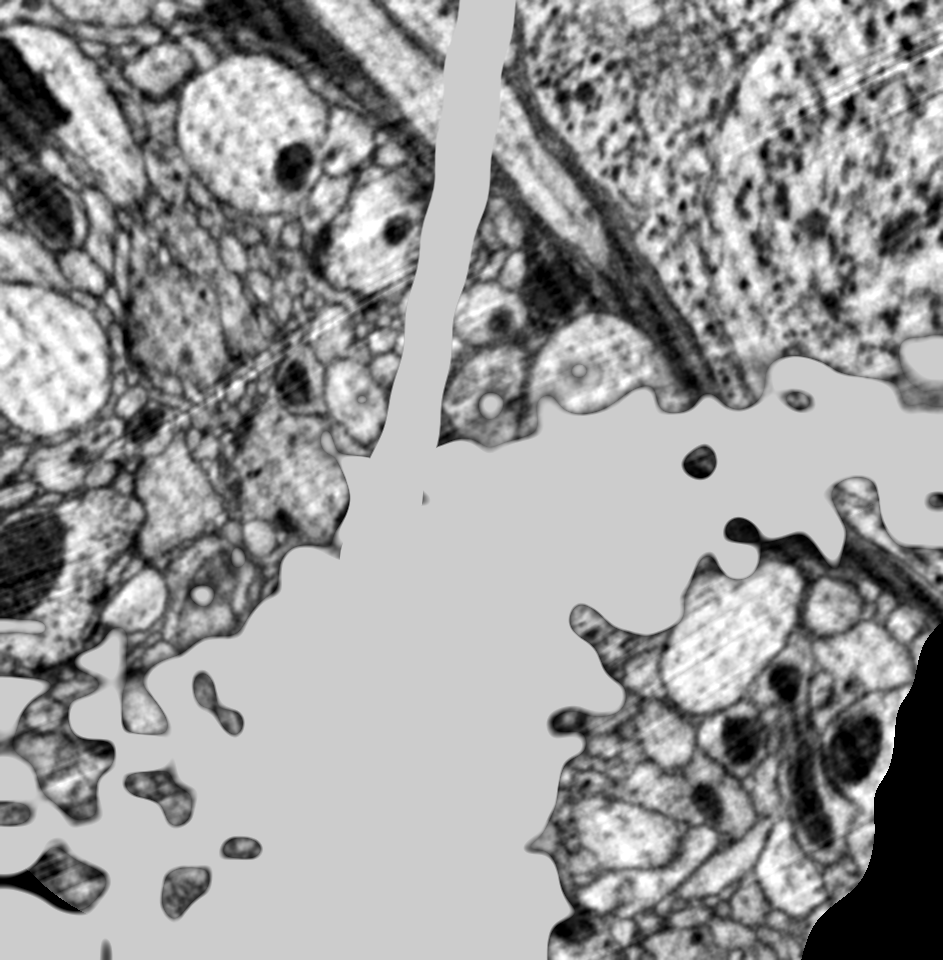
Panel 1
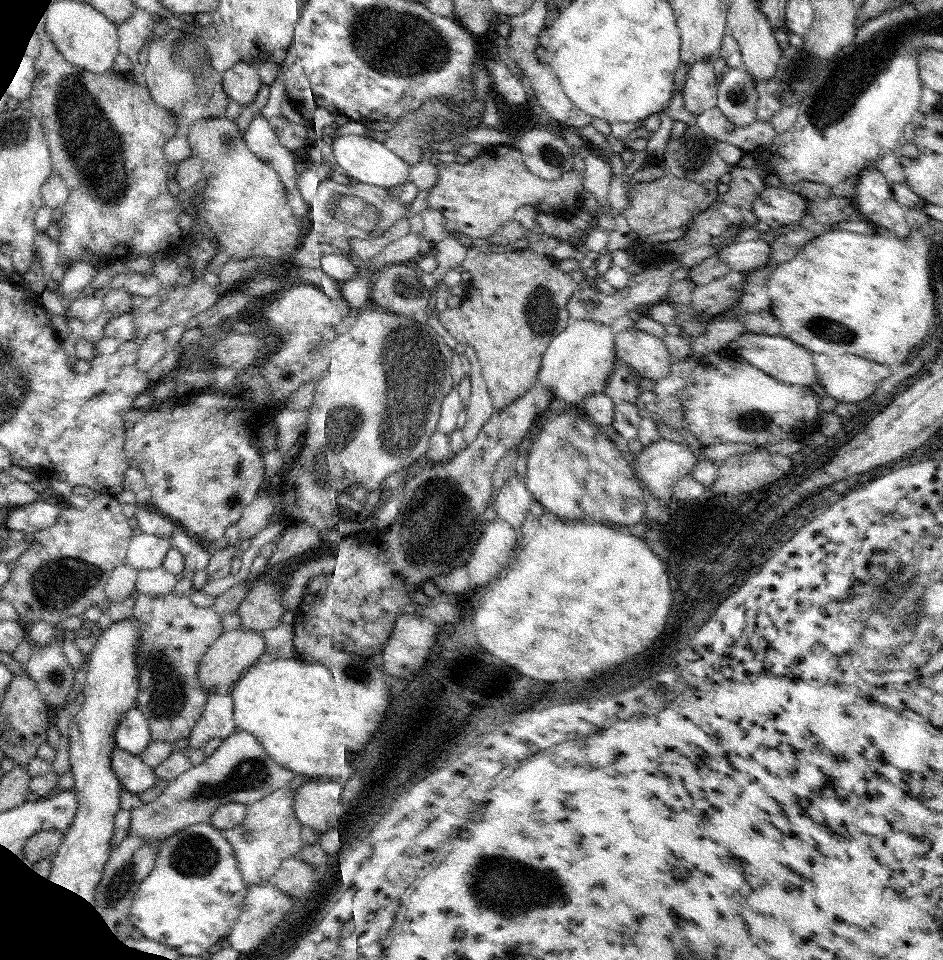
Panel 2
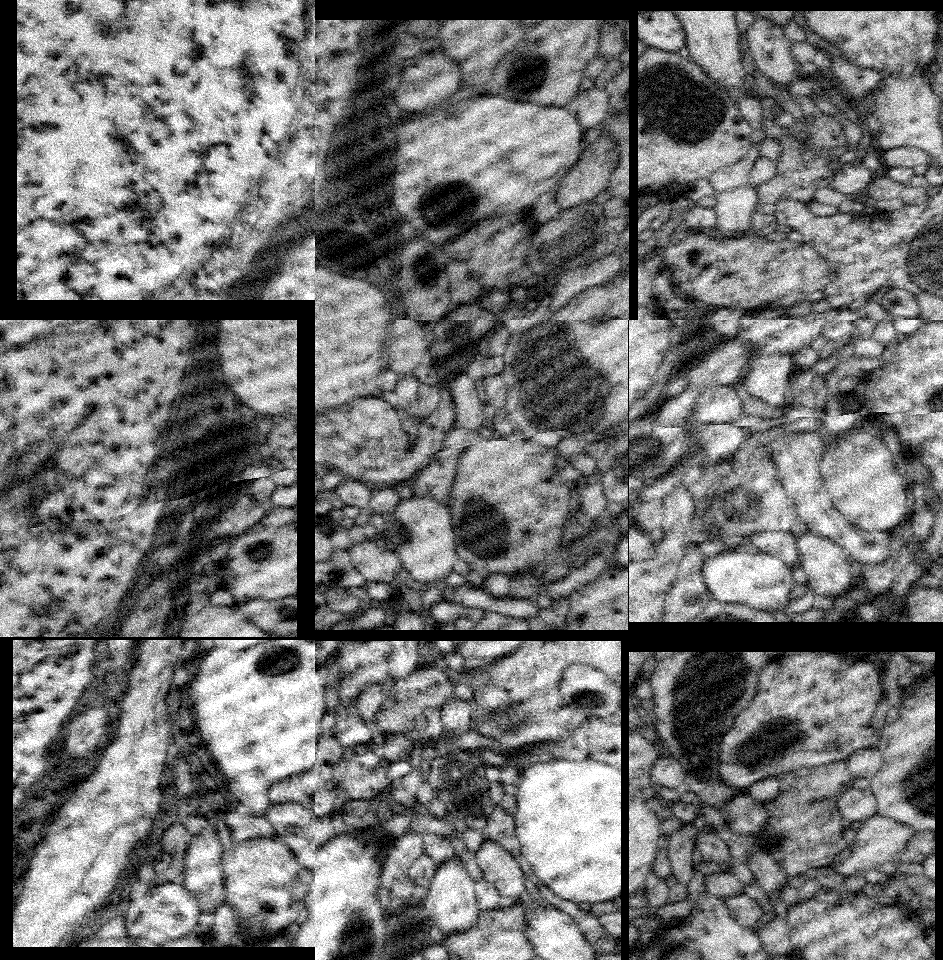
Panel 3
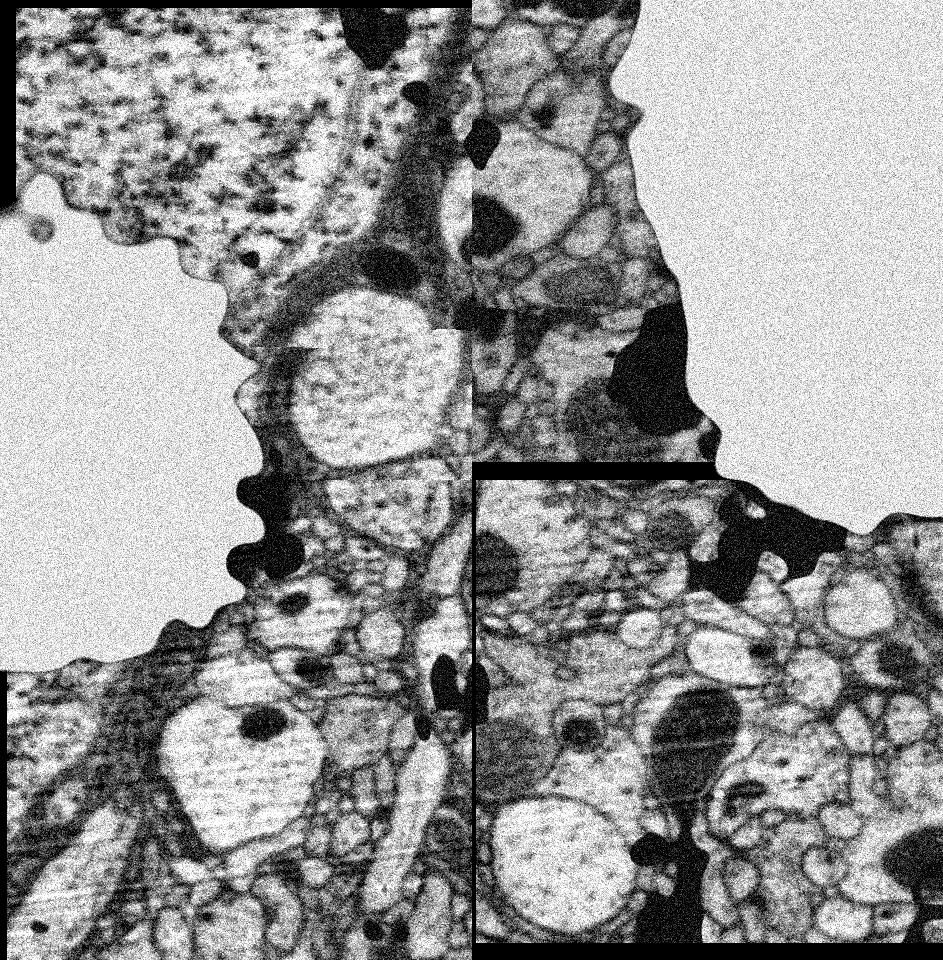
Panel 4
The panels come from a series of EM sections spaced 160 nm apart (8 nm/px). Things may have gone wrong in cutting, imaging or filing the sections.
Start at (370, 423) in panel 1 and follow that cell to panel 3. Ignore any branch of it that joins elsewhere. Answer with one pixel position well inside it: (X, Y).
(428, 556)

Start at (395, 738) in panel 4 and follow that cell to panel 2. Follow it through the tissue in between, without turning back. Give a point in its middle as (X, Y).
(648, 287)

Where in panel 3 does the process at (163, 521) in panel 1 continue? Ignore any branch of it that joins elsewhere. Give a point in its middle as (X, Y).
(517, 703)

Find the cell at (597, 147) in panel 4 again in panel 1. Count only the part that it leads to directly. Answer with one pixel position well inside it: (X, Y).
(733, 736)

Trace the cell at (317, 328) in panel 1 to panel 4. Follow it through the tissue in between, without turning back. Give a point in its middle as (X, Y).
(381, 635)

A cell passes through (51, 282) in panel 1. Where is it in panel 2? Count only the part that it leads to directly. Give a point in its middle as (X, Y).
(701, 18)

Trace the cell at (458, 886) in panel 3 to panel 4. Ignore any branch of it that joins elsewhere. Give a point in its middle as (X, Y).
(428, 930)

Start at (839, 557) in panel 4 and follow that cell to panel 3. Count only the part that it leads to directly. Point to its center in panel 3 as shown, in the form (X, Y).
(796, 456)

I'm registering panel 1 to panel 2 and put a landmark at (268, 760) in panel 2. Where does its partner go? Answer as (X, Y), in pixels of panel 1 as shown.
(773, 653)

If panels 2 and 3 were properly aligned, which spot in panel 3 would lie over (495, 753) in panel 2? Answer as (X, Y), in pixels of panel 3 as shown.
(314, 131)

